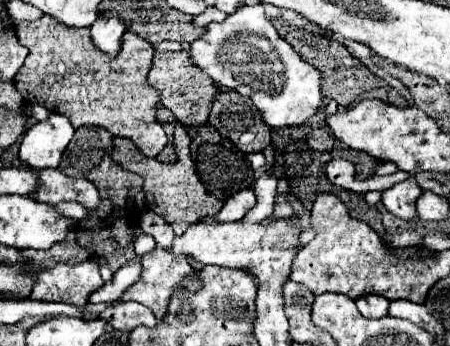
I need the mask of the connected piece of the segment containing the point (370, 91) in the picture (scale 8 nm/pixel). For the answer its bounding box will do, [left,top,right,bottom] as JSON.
[272,18,410,108]

